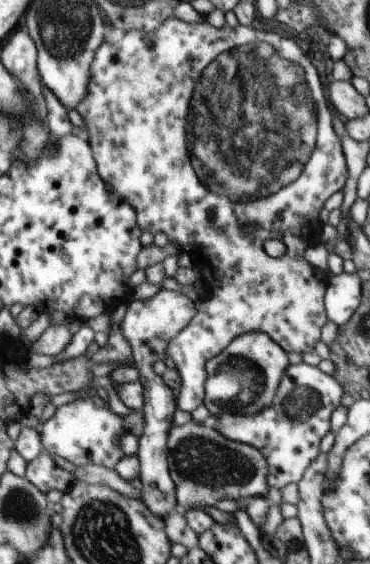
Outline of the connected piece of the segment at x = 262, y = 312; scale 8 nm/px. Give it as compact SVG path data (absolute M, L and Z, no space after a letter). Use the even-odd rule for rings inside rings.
M173 16L168 18L157 28L157 30L153 30L153 32L145 32L144 30L130 30L126 32L125 36L121 38L118 42L111 43L103 41L103 44L97 48L97 52L95 52L95 58L93 58L93 62L91 62L91 70L89 70L89 84L87 84L87 96L83 98L83 102L77 106L77 112L81 115L81 118L84 120L84 127L89 132L89 140L88 144L91 146L91 150L93 152L93 158L97 164L97 172L99 172L99 176L101 176L101 180L107 184L107 187L111 190L111 192L115 192L119 198L123 198L125 202L129 202L129 206L132 206L133 210L135 210L135 215L137 216L137 224L139 224L139 228L141 228L142 232L149 232L149 234L157 234L157 232L165 232L167 234L167 238L170 239L170 248L176 252L176 254L187 254L189 258L191 258L191 263L194 266L197 266L199 270L201 270L201 275L203 277L203 283L206 285L206 289L208 292L207 298L205 300L200 299L197 303L197 314L195 314L195 318L185 326L181 332L177 333L175 336L175 340L171 340L169 342L169 346L167 346L166 357L171 358L173 362L177 365L176 370L181 377L181 388L179 392L179 396L176 398L176 404L179 410L183 410L184 412L192 412L195 408L199 407L201 404L204 403L205 400L205 382L207 382L207 372L205 365L209 359L215 358L217 354L223 352L229 346L229 343L237 338L237 336L241 336L242 334L247 334L249 332L265 332L265 334L269 334L271 336L271 340L275 340L283 350L289 354L289 352L295 352L295 354L305 354L309 352L314 352L315 344L317 341L320 340L320 336L322 333L322 327L328 321L327 314L325 314L325 306L324 306L324 296L326 291L327 285L327 276L326 273L321 271L320 269L312 266L305 260L305 250L320 242L321 232L323 230L323 223L321 219L319 219L319 212L323 210L323 204L327 202L327 199L330 196L333 196L335 192L339 192L339 190L344 190L344 186L348 179L348 168L346 164L346 158L343 152L343 148L341 146L341 140L339 140L339 136L333 129L333 118L334 116L331 114L331 110L329 110L329 106L327 106L328 100L325 98L325 92L323 92L323 86L319 80L319 75L317 74L317 70L315 66L311 63L310 54L303 52L299 45L292 39L284 38L275 32L268 32L257 26L253 25L241 25L238 24L235 28L229 28L229 26L225 25L223 28L215 28L211 26L207 21L197 22L197 24L187 24L187 22L183 22L183 20L177 20L177 17ZM187 114L189 116L195 116L193 120L195 120L195 126L193 126L193 132L189 132L189 124L187 124ZM195 172L202 172L202 174L207 175L207 179L205 180L206 187L213 193L217 193L218 195L225 195L231 199L232 202L229 200L225 200L225 198L221 198L221 196L217 196L217 194L211 194L199 180L197 180L197 176L195 176ZM247 224L253 224L255 226L255 230L253 232L247 232L245 230L245 226ZM265 240L281 240L283 244L286 246L286 253L281 256L281 258L271 258L265 250L263 250L263 242Z

